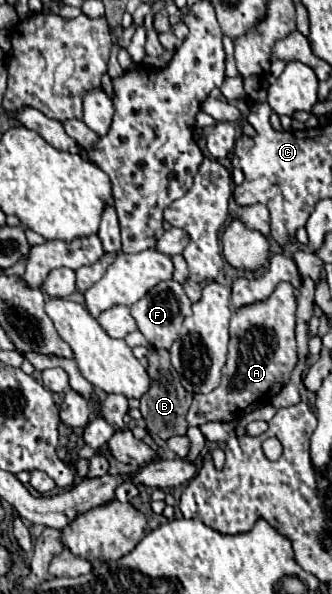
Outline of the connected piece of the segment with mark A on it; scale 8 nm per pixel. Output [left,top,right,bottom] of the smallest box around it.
[187,284,297,426]

